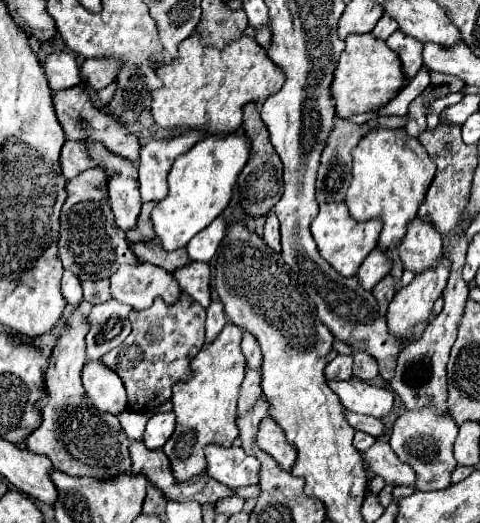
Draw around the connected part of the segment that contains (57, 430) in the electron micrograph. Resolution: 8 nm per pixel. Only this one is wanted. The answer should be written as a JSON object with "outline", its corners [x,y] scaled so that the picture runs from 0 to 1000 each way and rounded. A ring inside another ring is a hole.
{"outline":[[[154,591],[138,606],[138,625],[125,637],[100,686],[100,706],[92,713],[96,763],[88,774],[88,809],[75,824],[67,824],[67,832],[54,836],[54,855],[71,866],[96,870],[108,881],[113,897],[142,908],[188,908],[200,916],[225,916],[271,901],[271,839],[258,832],[258,820],[242,793],[204,786],[179,759],[167,728],[171,702],[183,690],[175,656],[179,637],[183,610],[163,591]]]}

